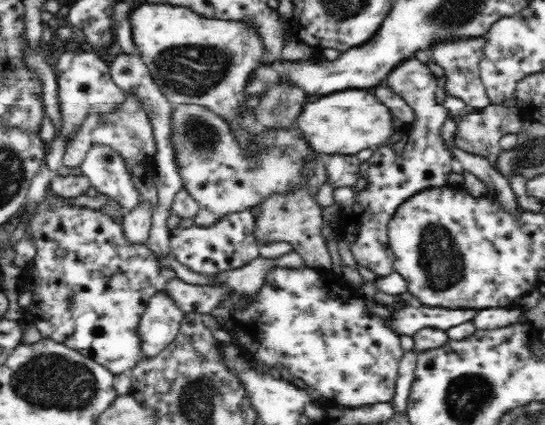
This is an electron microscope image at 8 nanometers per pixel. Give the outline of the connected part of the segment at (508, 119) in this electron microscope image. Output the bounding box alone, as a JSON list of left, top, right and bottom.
[453,104,527,165]

